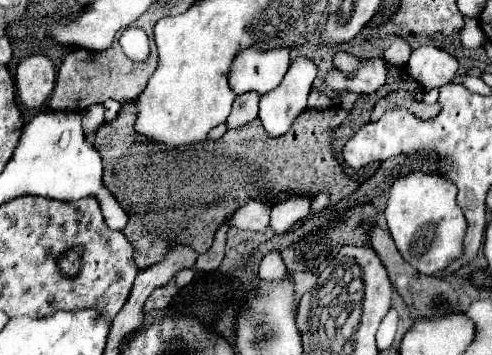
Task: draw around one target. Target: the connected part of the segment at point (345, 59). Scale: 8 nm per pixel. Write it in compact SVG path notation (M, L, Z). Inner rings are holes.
M336 53L336 55L334 55L334 67L342 69L342 71L348 73L348 75L352 75L352 71L354 71L356 65L358 65L358 61L356 61L354 55L350 55L350 53Z

